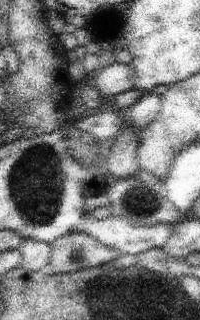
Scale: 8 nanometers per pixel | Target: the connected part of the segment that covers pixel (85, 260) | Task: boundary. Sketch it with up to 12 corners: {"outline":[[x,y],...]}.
{"outline":[[83,232],[50,244],[48,272],[75,273],[121,257]]}

